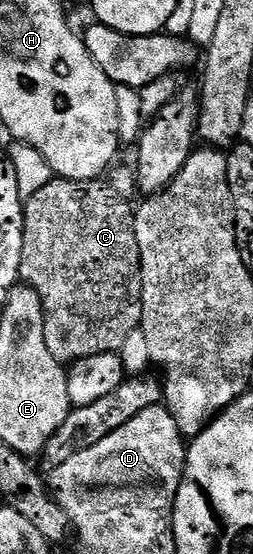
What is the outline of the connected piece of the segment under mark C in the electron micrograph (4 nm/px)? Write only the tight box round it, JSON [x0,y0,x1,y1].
[19,178,143,366]

